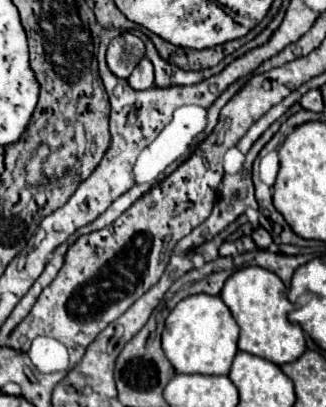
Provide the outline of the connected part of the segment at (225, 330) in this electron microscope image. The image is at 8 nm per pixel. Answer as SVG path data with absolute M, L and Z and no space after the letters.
M191 295L175 305L165 319L161 335L163 351L177 373L201 373L201 375L227 375L237 353L239 325L235 323L227 305L213 295Z

